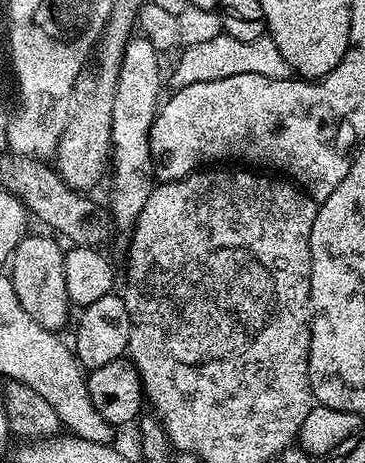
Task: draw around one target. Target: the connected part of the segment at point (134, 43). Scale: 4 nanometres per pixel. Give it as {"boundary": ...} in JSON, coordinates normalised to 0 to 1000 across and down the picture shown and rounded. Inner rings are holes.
{"boundary":[[[362,78],[353,80],[351,93],[345,95],[340,127],[329,132],[323,181],[312,199],[307,322],[301,326],[301,367],[304,374],[307,367],[318,374],[307,384],[307,445],[301,443],[301,460],[310,482],[315,482],[321,490],[342,488],[342,492],[359,492],[370,488],[378,458],[389,458],[389,441],[400,441],[400,423],[411,423],[422,400],[422,384],[416,378],[422,361],[416,354],[411,311],[405,309],[405,287],[416,274],[416,263],[427,257],[433,214],[441,210],[438,125],[444,125],[441,110],[427,108],[422,95],[411,95],[411,86],[400,86],[389,78]]]}

